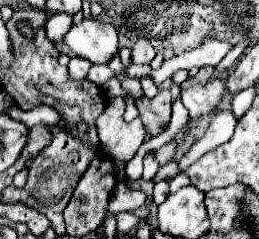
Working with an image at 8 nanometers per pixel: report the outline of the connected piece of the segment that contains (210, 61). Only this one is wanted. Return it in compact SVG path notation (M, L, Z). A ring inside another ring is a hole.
M217 39L207 40L193 51L185 52L171 59L164 60L162 66L157 70L152 70L149 75L151 75L151 78L159 88L171 74L174 74L178 70L189 70L192 67L215 67L232 47L229 43L217 41Z

